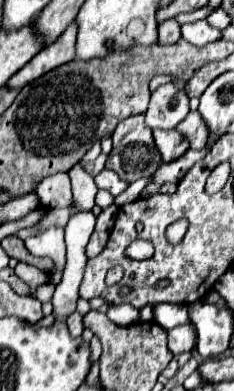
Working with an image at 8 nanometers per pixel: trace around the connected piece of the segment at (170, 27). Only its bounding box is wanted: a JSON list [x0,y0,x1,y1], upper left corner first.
[158,20,180,44]

